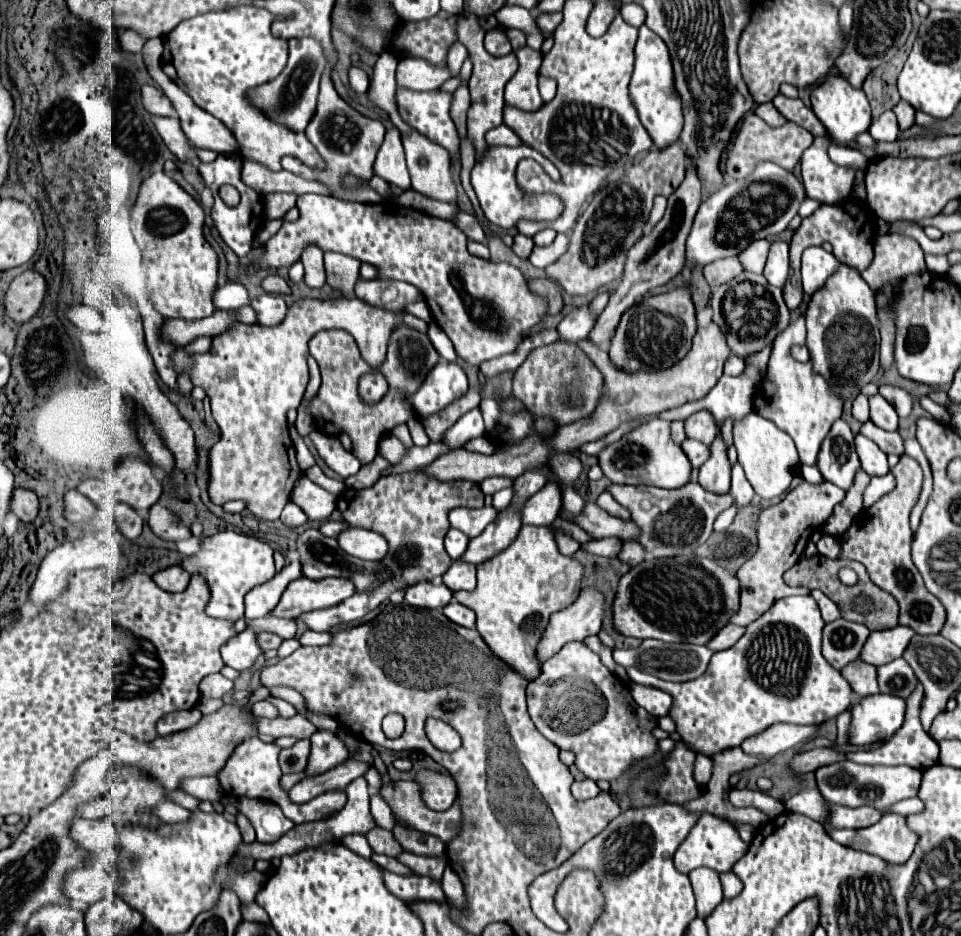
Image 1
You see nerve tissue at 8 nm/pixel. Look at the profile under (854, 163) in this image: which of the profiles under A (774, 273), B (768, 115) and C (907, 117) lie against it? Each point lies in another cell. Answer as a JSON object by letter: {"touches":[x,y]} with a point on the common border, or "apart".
{"A":"apart","B":"apart","C":"apart"}

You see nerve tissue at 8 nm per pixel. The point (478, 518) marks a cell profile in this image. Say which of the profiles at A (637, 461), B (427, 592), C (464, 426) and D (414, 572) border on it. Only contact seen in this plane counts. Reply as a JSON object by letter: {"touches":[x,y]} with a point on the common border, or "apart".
{"A":"apart","B":"apart","C":"apart","D":{"touches":[460,506]}}

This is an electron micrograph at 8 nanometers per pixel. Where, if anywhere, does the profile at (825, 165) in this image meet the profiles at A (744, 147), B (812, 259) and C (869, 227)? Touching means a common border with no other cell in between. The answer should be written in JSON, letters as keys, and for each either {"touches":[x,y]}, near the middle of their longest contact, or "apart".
{"A":{"touches":[806,148]},"B":"apart","C":{"touches":[838,203]}}

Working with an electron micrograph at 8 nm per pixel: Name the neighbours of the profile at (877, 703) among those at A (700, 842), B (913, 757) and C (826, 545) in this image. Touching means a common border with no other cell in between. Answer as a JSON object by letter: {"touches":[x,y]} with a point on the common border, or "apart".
{"A":"apart","B":{"touches":[903,721]},"C":"apart"}

